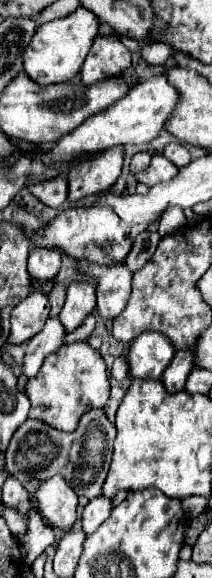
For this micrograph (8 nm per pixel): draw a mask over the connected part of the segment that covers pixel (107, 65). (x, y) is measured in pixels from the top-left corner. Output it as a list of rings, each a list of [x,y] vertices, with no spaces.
[[[117,34],[97,36],[87,60],[81,68],[81,80],[85,86],[95,84],[101,78],[117,76],[131,66],[131,52],[123,46]]]

